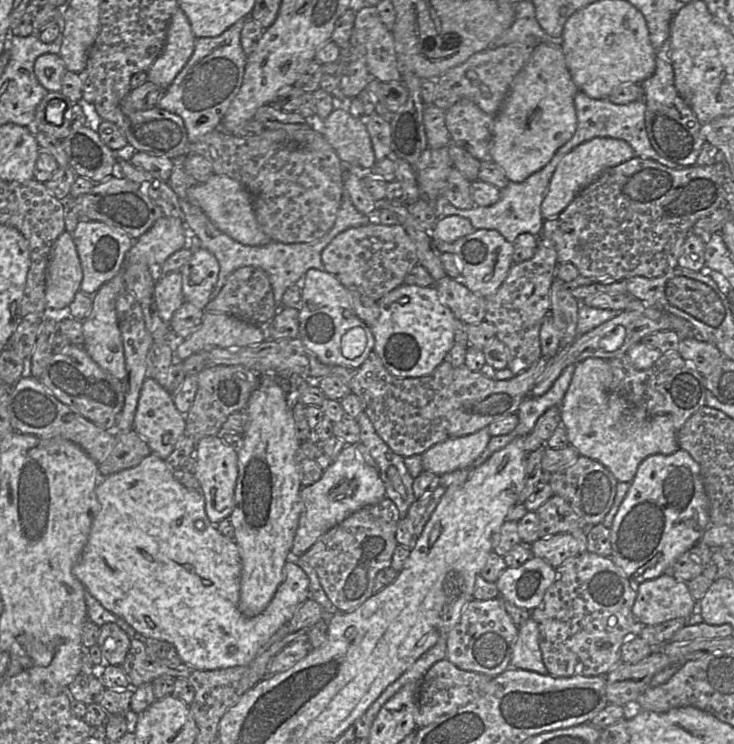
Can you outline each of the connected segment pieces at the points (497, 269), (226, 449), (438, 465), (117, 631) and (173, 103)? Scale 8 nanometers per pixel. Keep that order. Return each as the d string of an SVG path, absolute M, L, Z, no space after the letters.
M479 229L459 238L453 244L438 243L440 253L455 254L461 264L461 281L472 292L484 298L494 294L507 277L513 265L513 243L508 242L498 231Z
M220 436L204 437L196 443L195 478L200 483L200 492L205 500L206 515L211 524L217 525L229 519L234 507L234 495L238 478L238 453Z
M484 427L473 434L439 442L422 454L423 469L441 476L468 468L485 450L491 437Z
M115 623L100 627L97 642L105 665L122 666L131 647L131 638Z
M239 19L219 36L197 38L190 59L158 100L158 108L183 119L190 141L199 140L220 125L241 88L247 56L241 46L240 34L247 19Z

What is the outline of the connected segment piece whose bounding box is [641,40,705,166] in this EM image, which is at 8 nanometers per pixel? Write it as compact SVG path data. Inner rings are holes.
M669 40L656 51L655 72L643 81L641 86L646 105L645 127L653 148L660 156L679 166L696 165L705 138L702 135L701 123L675 87Z

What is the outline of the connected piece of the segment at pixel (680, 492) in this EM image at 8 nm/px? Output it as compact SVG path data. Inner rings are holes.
M681 448L670 455L650 455L639 464L630 488L609 528L612 546L610 559L630 582L638 585L671 572L676 560L699 542L710 524L708 497L699 464Z

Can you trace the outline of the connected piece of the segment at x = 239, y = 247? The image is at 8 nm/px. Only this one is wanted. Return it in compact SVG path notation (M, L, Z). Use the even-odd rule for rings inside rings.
M179 156L172 159L173 170L167 184L178 196L181 209L184 213L185 225L188 232L197 236L201 241L201 248L205 248L211 252L218 260L220 270L217 283L210 295L210 300L213 300L218 296L227 278L235 270L244 266L254 266L263 269L268 274L273 289L275 302L281 307L281 300L285 291L292 285L300 285L305 273L309 269L314 268L324 270L321 259L322 251L339 233L349 228L368 225L374 221L374 215L365 215L356 209L350 199L350 196L345 193L343 188L343 197L335 223L331 230L322 238L313 242L286 244L272 241L262 246L243 245L220 231L198 206L193 205L188 201L188 188L198 182L185 171L185 157L186 156Z

